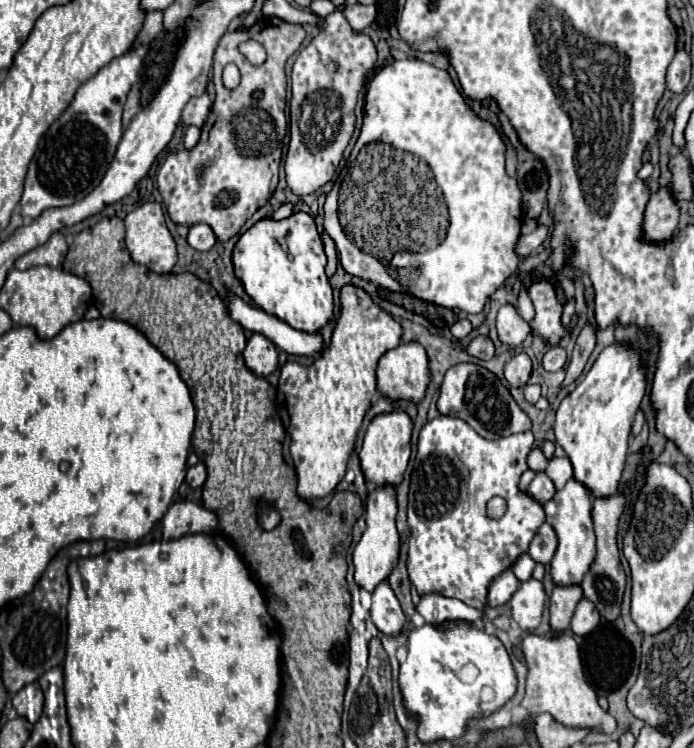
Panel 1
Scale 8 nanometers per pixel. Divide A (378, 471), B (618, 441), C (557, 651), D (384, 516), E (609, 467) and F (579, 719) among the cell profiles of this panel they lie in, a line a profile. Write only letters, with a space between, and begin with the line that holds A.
A
B E
C F
D

